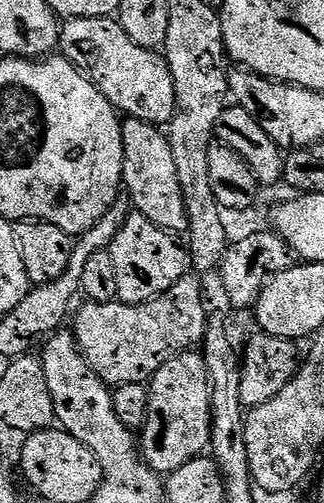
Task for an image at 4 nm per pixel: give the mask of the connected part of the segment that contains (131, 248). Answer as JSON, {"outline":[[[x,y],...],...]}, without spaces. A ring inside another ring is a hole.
{"outline":[[[132,212],[124,220],[123,226],[116,234],[116,238],[110,244],[110,252],[113,256],[113,268],[117,275],[118,301],[125,302],[129,306],[135,306],[139,302],[150,302],[153,298],[160,298],[177,280],[181,280],[189,272],[189,250],[186,245],[178,242],[176,235],[170,230],[163,230],[153,220],[145,215]]]}

